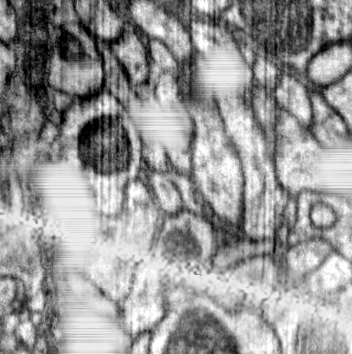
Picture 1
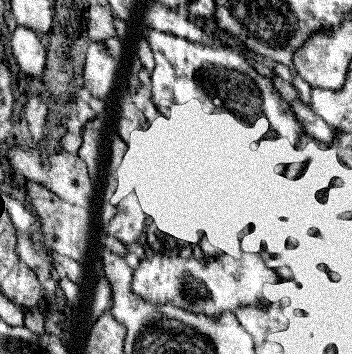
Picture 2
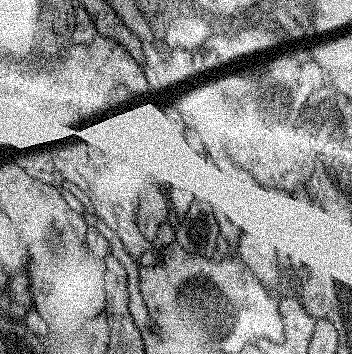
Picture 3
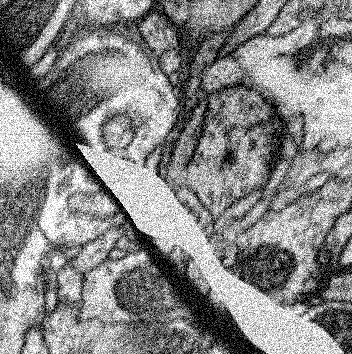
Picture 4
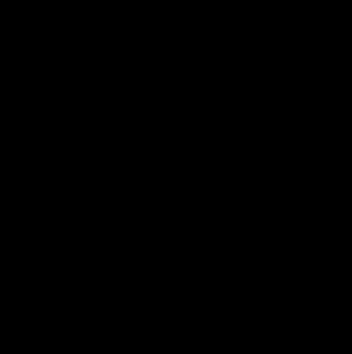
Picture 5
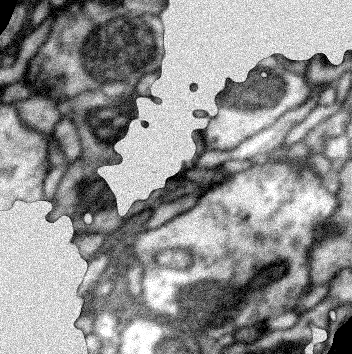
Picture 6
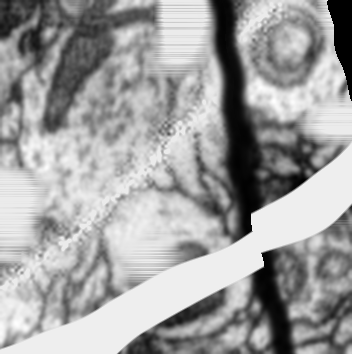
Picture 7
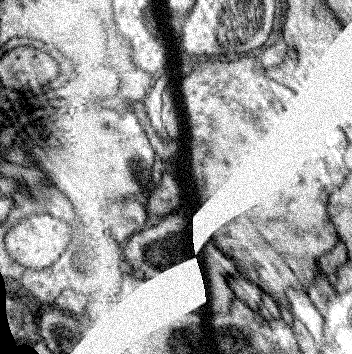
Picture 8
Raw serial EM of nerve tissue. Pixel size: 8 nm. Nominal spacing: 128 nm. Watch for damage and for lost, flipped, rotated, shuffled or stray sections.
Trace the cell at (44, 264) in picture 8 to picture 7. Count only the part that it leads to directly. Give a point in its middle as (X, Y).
(334, 266)

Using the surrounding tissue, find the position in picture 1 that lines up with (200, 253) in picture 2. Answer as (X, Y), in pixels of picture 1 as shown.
(214, 257)

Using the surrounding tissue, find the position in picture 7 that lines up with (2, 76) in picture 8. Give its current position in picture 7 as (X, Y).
(306, 58)

